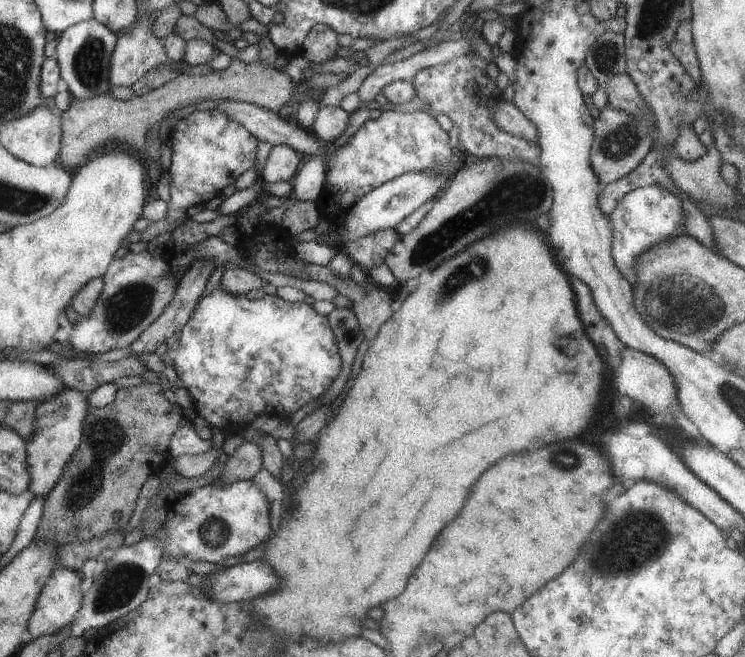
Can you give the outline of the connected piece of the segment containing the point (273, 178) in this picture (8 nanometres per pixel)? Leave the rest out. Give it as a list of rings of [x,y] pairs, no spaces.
[[[283,144],[271,145],[271,150],[261,166],[259,178],[267,183],[288,181],[290,182],[299,166],[297,152]]]

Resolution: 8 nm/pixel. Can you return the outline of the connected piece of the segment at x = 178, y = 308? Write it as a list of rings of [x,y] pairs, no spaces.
[[[200,260],[199,262],[194,263],[189,270],[181,276],[181,280],[179,281],[179,284],[177,284],[177,288],[175,288],[175,294],[173,294],[173,298],[171,298],[171,302],[165,306],[165,310],[159,314],[159,318],[157,318],[151,326],[145,328],[145,330],[129,344],[128,349],[130,350],[131,355],[137,357],[154,353],[157,346],[165,342],[171,334],[176,333],[181,326],[189,320],[189,316],[191,316],[195,304],[197,304],[199,298],[201,298],[201,292],[203,292],[205,288],[207,279],[213,271],[212,266],[211,262]]]

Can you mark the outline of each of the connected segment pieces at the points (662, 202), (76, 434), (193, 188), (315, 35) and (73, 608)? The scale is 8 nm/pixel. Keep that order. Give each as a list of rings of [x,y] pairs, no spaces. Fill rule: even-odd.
[[[642,186],[620,198],[615,208],[607,215],[611,224],[611,258],[615,268],[621,272],[630,286],[635,284],[633,264],[639,254],[649,250],[653,244],[686,234],[680,200],[659,186]]]
[[[75,389],[61,390],[53,398],[40,402],[35,408],[33,432],[25,444],[25,464],[29,474],[29,486],[25,488],[31,494],[31,500],[43,500],[59,476],[70,454],[77,448],[81,436],[83,416],[89,410],[85,402],[86,393]]]
[[[193,110],[181,118],[167,140],[171,144],[169,175],[169,200],[167,200],[165,220],[175,226],[181,222],[185,210],[191,206],[204,205],[221,190],[253,166],[256,158],[258,140],[247,132],[239,122],[231,120],[221,110]]]
[[[317,23],[309,29],[299,48],[302,48],[302,56],[308,62],[326,62],[336,56],[339,48],[337,33],[323,23]]]
[[[57,565],[51,570],[27,620],[26,629],[33,639],[55,634],[72,622],[82,601],[81,582],[75,570]]]

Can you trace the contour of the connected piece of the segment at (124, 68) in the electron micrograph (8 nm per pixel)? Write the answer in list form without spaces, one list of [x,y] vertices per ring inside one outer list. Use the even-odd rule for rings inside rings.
[[[143,12],[141,18],[137,20],[137,24],[117,37],[113,52],[109,60],[109,68],[107,70],[107,82],[109,89],[113,86],[130,87],[134,82],[137,82],[145,72],[153,70],[155,66],[167,66],[171,64],[171,60],[165,56],[162,45],[162,39],[155,38],[155,34],[151,32],[151,20],[149,14]]]

